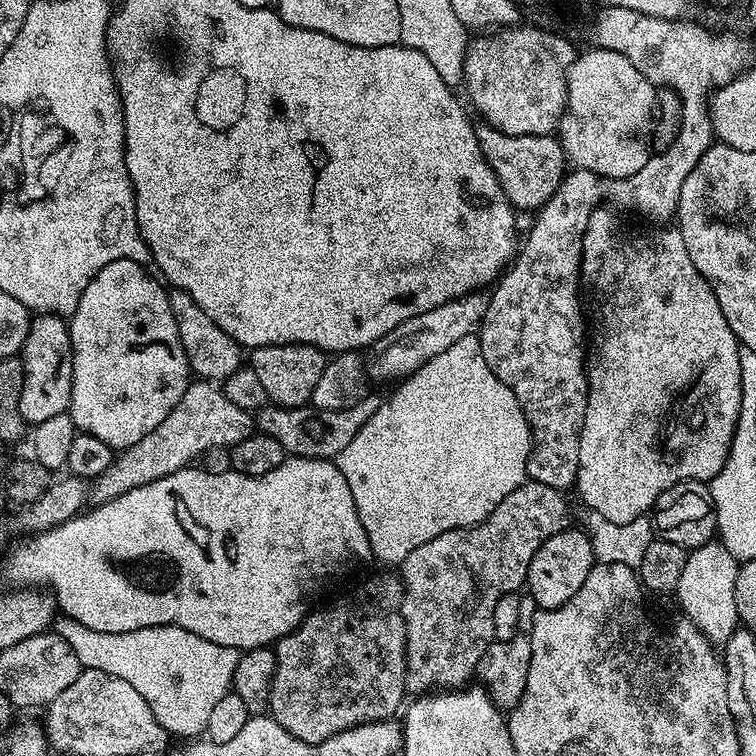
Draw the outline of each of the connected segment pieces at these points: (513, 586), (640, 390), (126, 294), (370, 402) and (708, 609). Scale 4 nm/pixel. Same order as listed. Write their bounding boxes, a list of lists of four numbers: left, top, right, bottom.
[[398,478,569,694],[574,206,742,523],[68,260,190,450],[254,394,381,460],[674,542,740,646]]

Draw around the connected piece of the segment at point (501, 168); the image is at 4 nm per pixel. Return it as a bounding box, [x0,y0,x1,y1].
[476,123,566,213]

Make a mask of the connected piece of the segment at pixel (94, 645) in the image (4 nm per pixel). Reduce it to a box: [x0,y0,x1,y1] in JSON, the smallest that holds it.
[54,619,240,737]

